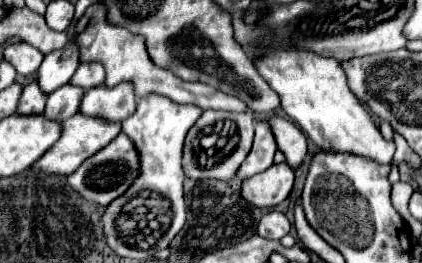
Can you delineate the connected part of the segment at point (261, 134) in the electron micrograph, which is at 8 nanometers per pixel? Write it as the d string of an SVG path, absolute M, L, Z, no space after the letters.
M259 120L255 126L253 148L251 148L247 160L243 162L243 166L239 168L237 176L243 180L247 176L253 176L253 174L267 170L273 164L273 156L277 150L279 148L277 148L277 140L275 140L271 124L267 120Z

